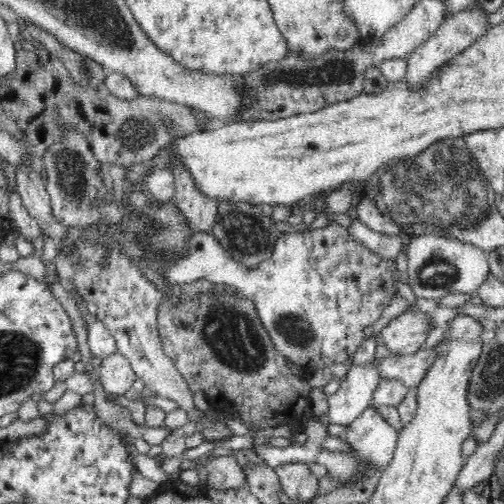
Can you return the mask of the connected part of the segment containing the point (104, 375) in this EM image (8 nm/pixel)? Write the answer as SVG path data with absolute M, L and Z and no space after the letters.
M117 350L108 358L104 358L97 369L105 393L118 396L132 393L132 384L137 376L132 370L130 361L120 351Z

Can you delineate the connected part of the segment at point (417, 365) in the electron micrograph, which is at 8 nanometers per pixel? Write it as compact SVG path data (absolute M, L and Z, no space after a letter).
M434 347L425 351L418 350L410 355L392 354L388 358L376 361L380 379L395 378L396 381L402 380L408 390L417 388L436 356L438 351Z

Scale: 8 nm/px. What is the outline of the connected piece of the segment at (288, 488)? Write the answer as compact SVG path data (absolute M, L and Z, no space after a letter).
M284 461L274 470L280 479L280 483L282 483L282 492L286 494L288 498L301 502L309 502L318 494L318 478L312 474L308 464Z

